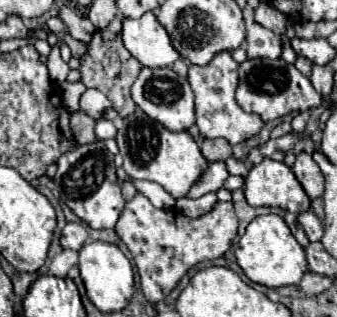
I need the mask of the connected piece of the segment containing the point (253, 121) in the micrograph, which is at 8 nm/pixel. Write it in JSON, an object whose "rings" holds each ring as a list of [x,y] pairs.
{"rings":[[[231,52],[217,54],[209,66],[189,66],[189,84],[195,94],[195,116],[197,126],[203,138],[225,138],[231,146],[245,142],[247,138],[255,136],[263,122],[257,114],[247,114],[235,102],[235,88],[237,88],[237,70],[239,64],[231,58]]]}

